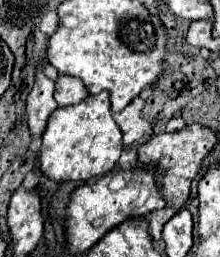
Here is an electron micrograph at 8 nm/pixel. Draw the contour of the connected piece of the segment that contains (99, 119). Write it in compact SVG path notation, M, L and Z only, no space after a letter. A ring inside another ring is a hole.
M73 76L57 78L55 100L61 108L57 108L51 114L45 126L45 132L41 136L43 142L39 148L39 170L55 182L67 182L67 180L85 182L85 180L103 176L117 166L117 160L121 156L121 150L123 150L121 130L111 116L109 94L101 92L97 96L87 96L87 98L85 96L87 96L87 90L81 80Z

